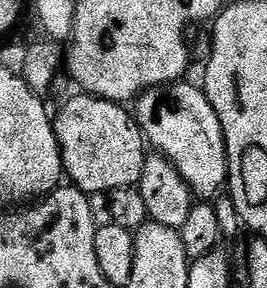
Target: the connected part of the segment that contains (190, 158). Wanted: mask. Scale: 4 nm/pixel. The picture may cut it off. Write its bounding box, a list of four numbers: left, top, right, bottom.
[134,80,228,199]

